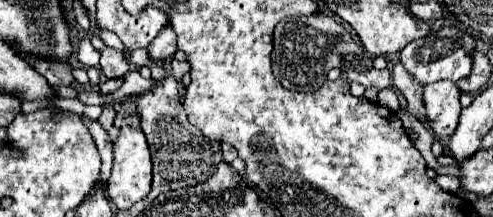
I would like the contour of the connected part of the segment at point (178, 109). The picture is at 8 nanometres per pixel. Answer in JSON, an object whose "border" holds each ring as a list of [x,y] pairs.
{"border":[[[171,75],[159,81],[153,91],[143,93],[137,99],[137,109],[141,115],[141,129],[147,137],[153,159],[153,189],[149,193],[149,201],[161,193],[195,185],[215,173],[217,165],[223,161],[221,143],[205,137],[187,121],[187,113],[181,105],[179,83]]]}

